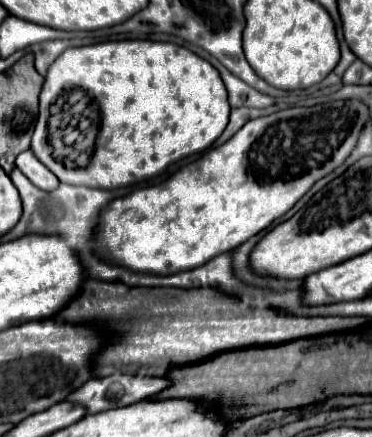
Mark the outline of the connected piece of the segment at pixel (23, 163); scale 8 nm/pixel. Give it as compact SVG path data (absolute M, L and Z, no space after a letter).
M31 150L27 152L21 152L17 156L17 168L35 184L39 186L41 190L45 192L51 192L59 186L59 180L35 158L35 154L31 154Z

